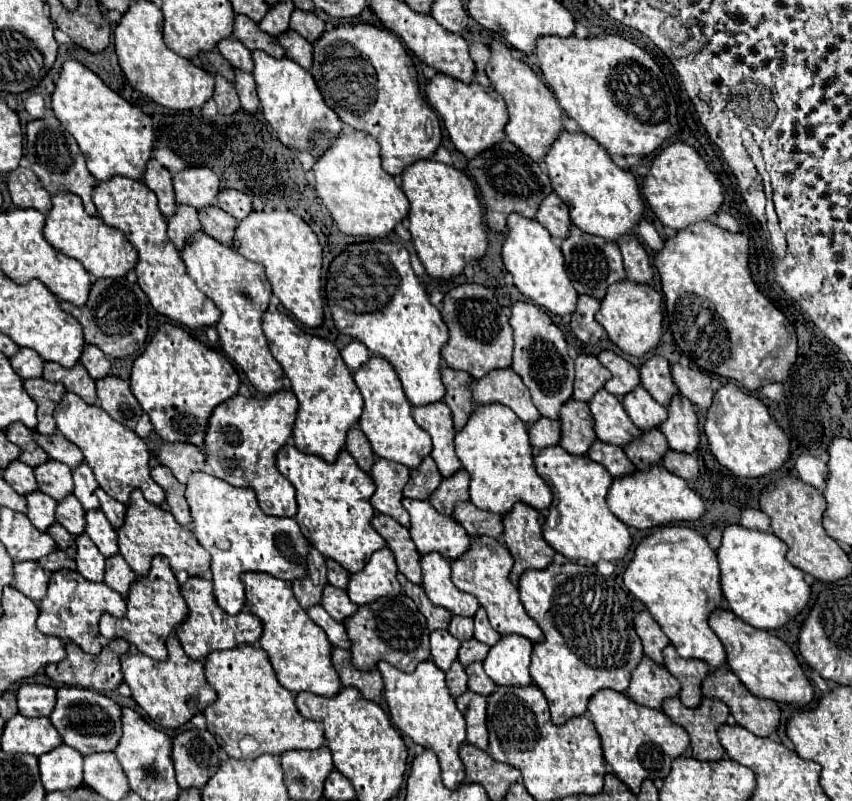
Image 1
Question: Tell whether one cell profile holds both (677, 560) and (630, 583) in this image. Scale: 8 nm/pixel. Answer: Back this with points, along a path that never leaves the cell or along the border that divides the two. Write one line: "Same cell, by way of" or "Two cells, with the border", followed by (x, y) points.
Same cell, by way of (664, 567), (635, 574)

